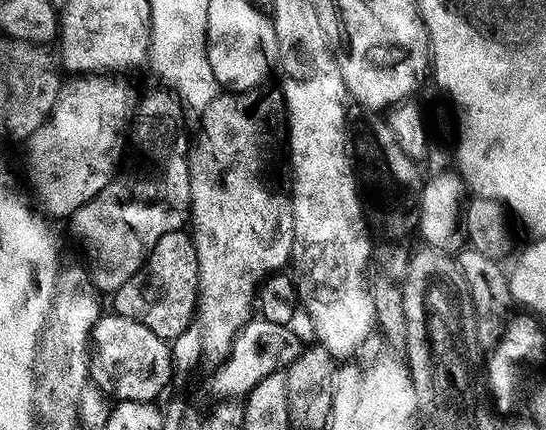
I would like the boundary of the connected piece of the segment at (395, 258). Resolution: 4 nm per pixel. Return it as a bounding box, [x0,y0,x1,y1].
[345,108,419,280]

